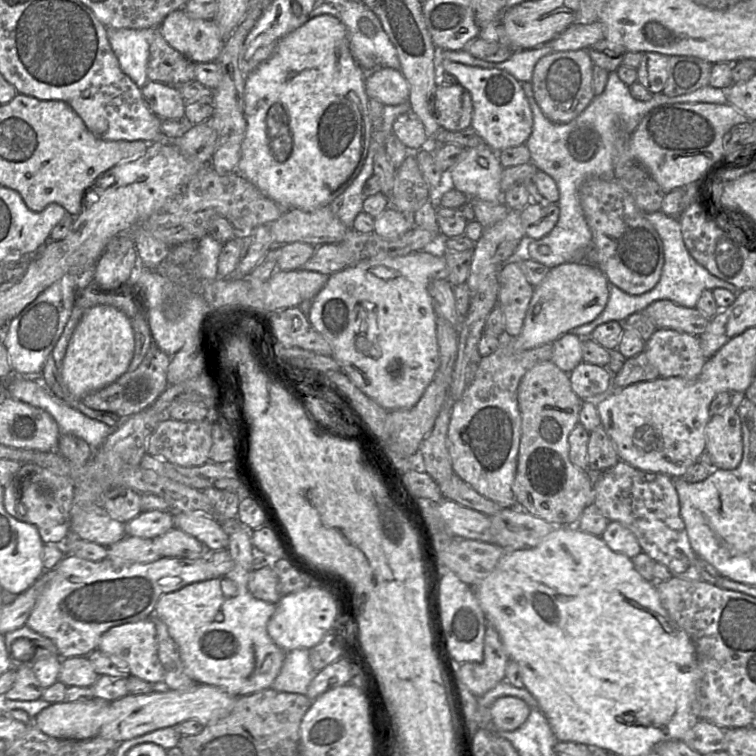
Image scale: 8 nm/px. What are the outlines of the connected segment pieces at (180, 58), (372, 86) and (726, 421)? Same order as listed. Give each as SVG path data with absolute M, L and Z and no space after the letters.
M159 27L155 28L147 67L150 81L175 86L196 80L194 66L194 62L167 43Z
M383 67L366 73L365 91L369 98L390 106L409 101L409 84L400 70Z
M731 405L710 417L706 426L706 451L712 458L714 469L732 470L741 463L743 457L741 420L737 409Z

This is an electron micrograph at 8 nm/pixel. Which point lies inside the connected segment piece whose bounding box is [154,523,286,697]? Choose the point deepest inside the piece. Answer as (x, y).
(220, 628)

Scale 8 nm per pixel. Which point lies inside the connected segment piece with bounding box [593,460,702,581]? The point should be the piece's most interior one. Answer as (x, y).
(647, 503)

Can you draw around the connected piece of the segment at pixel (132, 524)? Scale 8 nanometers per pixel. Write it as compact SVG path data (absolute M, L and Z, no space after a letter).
M171 510L142 511L125 523L126 534L127 536L153 539L174 527L173 515Z

